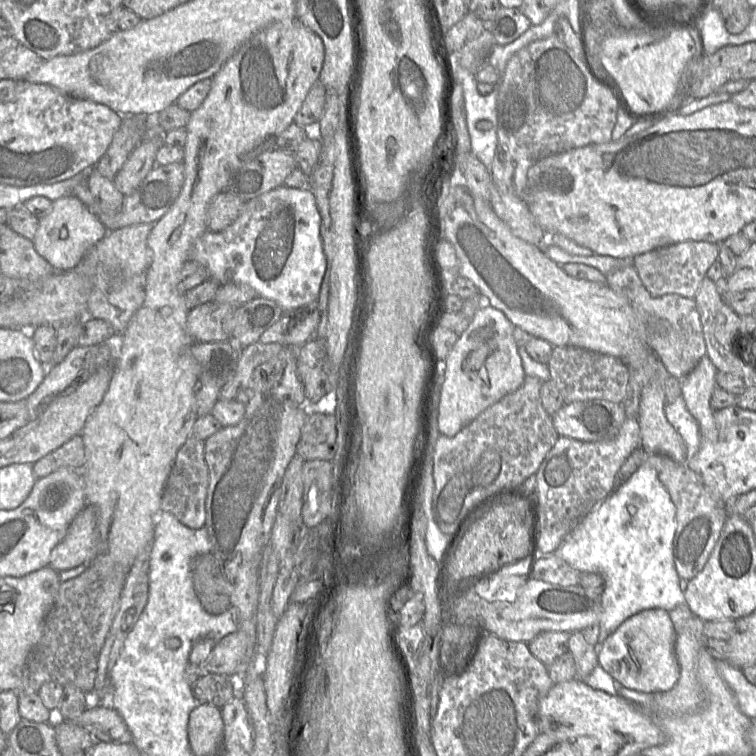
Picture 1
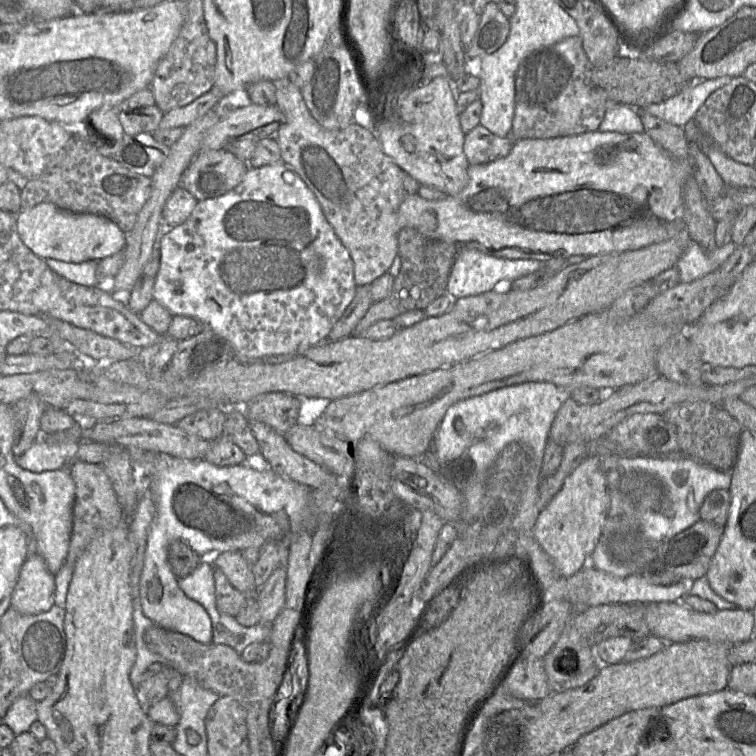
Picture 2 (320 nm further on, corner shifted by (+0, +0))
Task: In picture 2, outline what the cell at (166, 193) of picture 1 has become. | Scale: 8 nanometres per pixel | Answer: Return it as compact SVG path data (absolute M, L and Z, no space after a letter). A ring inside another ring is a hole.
M73 130L70 141L55 159L55 165L35 179L22 181L21 208L29 209L40 203L49 202L68 212L103 216L117 224L126 233L134 227L137 216L149 198L150 192L150 177L132 172L115 159L103 156L91 142L80 134L80 130Z

